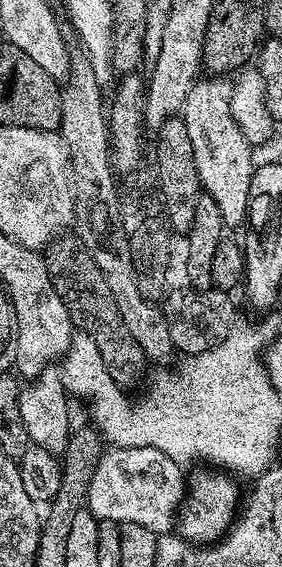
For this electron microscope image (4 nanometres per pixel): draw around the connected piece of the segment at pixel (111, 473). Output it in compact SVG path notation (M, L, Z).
M112 447L104 451L101 461L94 468L93 482L89 482L85 507L99 520L117 521L119 524L135 522L156 535L166 535L175 526L178 513L187 491L184 469L177 464L165 462L161 450L152 447Z

